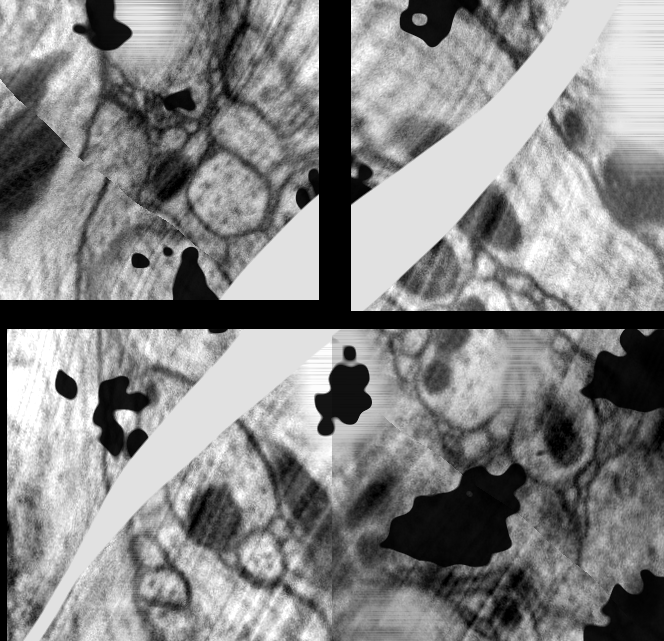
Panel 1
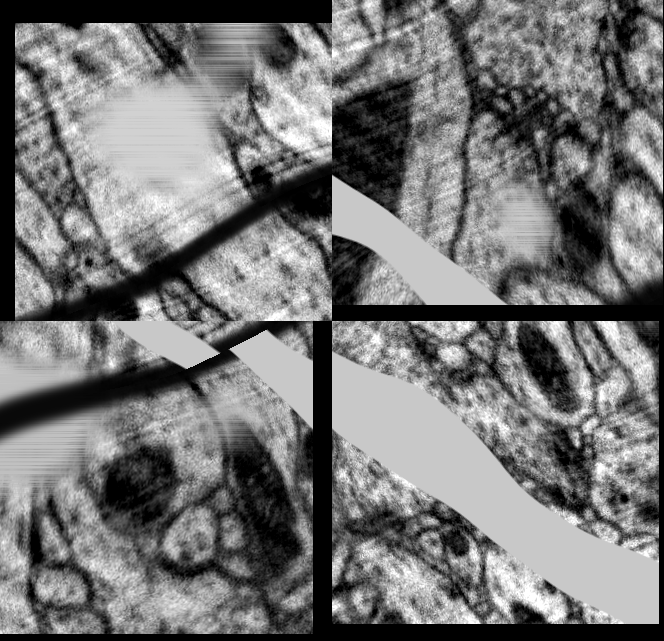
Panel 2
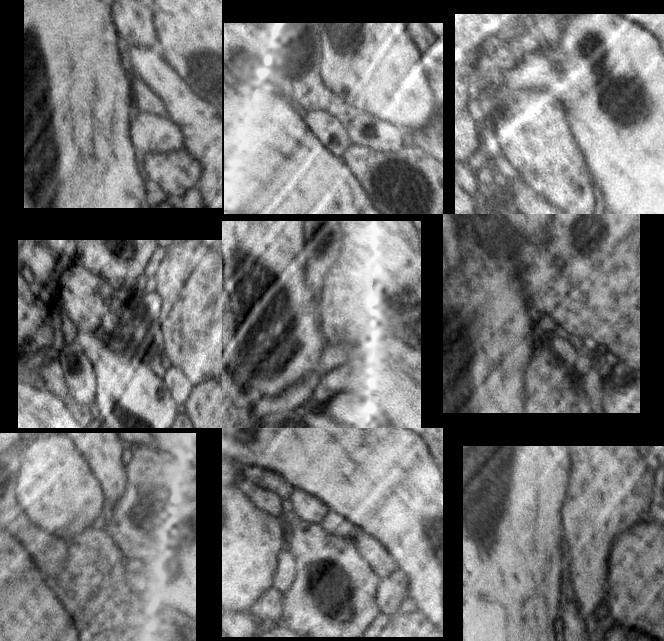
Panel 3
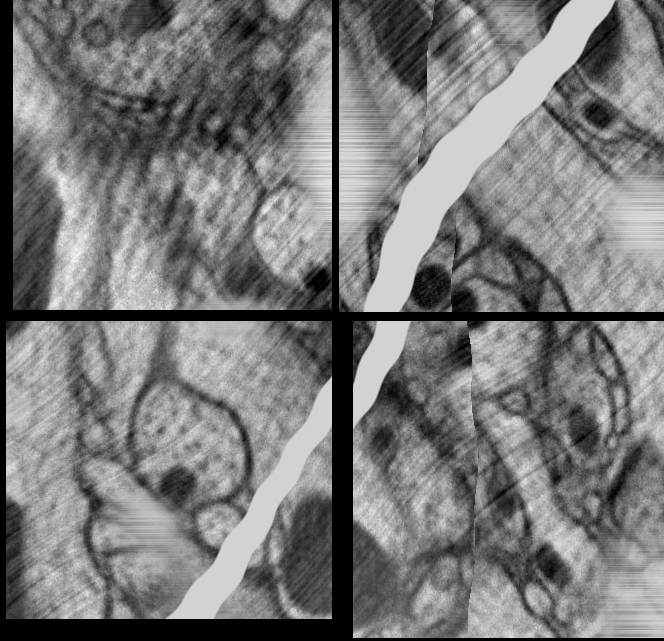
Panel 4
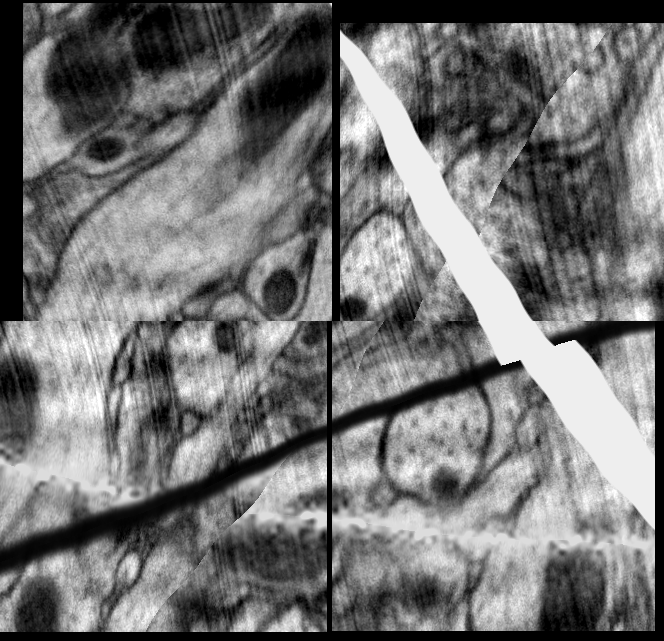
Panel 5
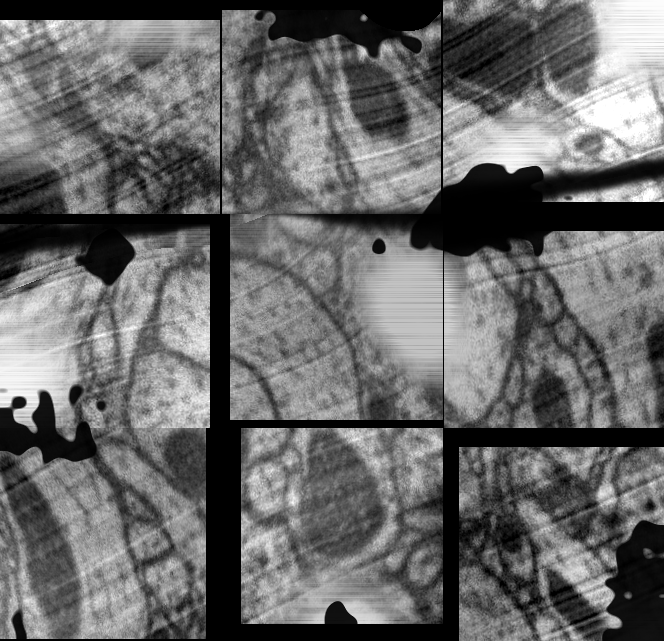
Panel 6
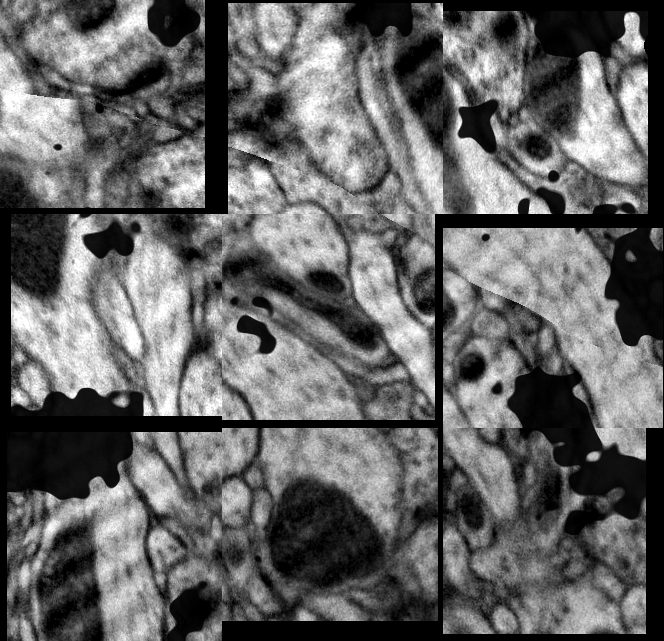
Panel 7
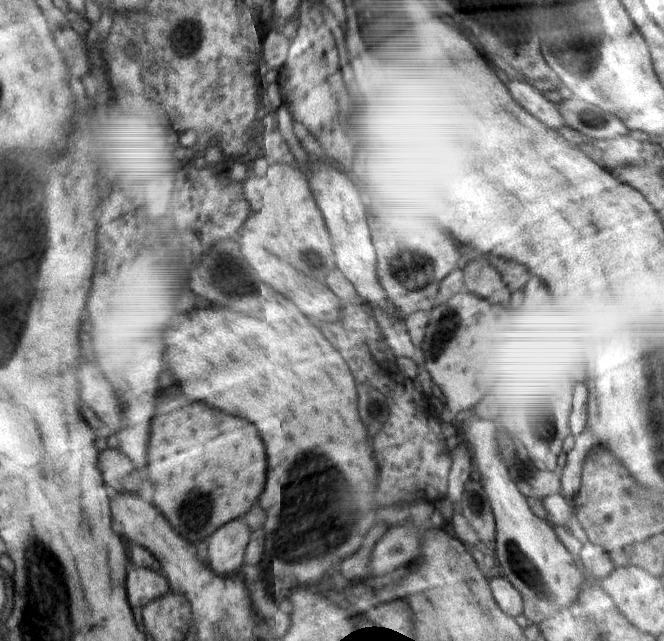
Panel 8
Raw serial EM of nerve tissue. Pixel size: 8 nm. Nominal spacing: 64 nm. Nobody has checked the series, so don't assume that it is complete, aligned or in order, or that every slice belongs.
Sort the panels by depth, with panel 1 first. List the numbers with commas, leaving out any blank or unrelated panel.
1, 2, 3, 6, 8, 4, 5, 7

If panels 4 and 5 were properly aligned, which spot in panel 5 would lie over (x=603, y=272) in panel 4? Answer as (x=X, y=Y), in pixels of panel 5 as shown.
(x=129, y=302)

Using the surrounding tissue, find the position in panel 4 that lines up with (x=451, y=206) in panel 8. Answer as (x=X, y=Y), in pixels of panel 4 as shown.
(x=482, y=192)

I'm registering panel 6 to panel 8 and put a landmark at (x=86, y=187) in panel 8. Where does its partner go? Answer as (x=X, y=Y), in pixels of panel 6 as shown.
(x=91, y=196)

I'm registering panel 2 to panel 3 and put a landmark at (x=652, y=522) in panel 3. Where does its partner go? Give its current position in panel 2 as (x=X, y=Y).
(x=554, y=280)

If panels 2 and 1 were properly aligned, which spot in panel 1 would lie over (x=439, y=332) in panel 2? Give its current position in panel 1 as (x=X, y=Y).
(x=461, y=420)

